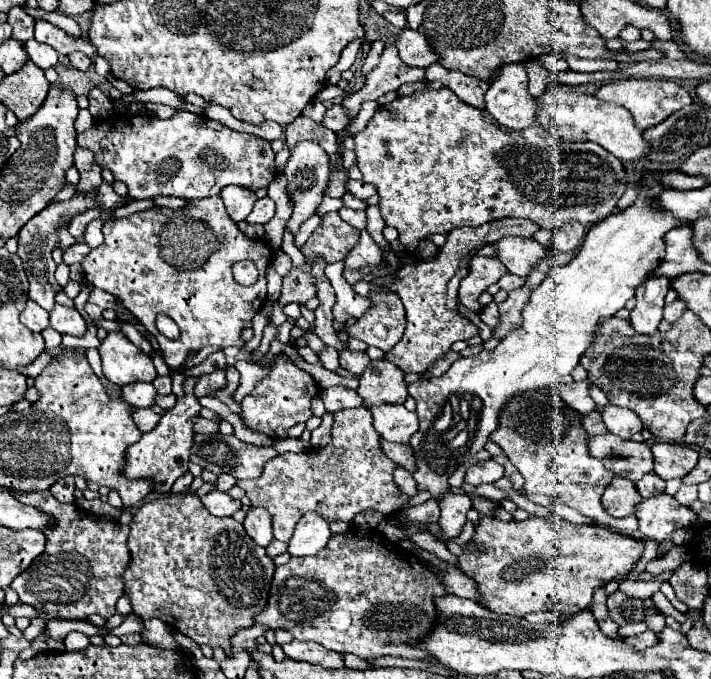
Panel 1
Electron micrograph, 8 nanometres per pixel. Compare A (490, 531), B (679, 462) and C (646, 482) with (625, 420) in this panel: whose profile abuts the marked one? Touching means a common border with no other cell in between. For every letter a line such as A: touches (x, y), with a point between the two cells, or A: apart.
A: apart
B: apart
C: apart

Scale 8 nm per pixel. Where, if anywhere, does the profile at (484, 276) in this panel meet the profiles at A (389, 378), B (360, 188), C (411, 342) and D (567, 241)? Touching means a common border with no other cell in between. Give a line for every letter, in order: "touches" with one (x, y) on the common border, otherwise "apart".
A: apart
B: apart
C: touches (464, 277)
D: apart

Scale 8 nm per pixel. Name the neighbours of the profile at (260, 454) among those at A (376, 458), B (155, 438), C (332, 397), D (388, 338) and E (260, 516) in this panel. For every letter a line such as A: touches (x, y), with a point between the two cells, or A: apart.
A: touches (259, 472)
B: touches (191, 448)
C: apart
D: apart
E: apart

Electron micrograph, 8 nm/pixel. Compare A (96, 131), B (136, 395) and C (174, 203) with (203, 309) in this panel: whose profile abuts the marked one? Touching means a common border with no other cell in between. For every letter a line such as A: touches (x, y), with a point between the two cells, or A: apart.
A: touches (207, 197)
B: apart
C: touches (171, 209)

